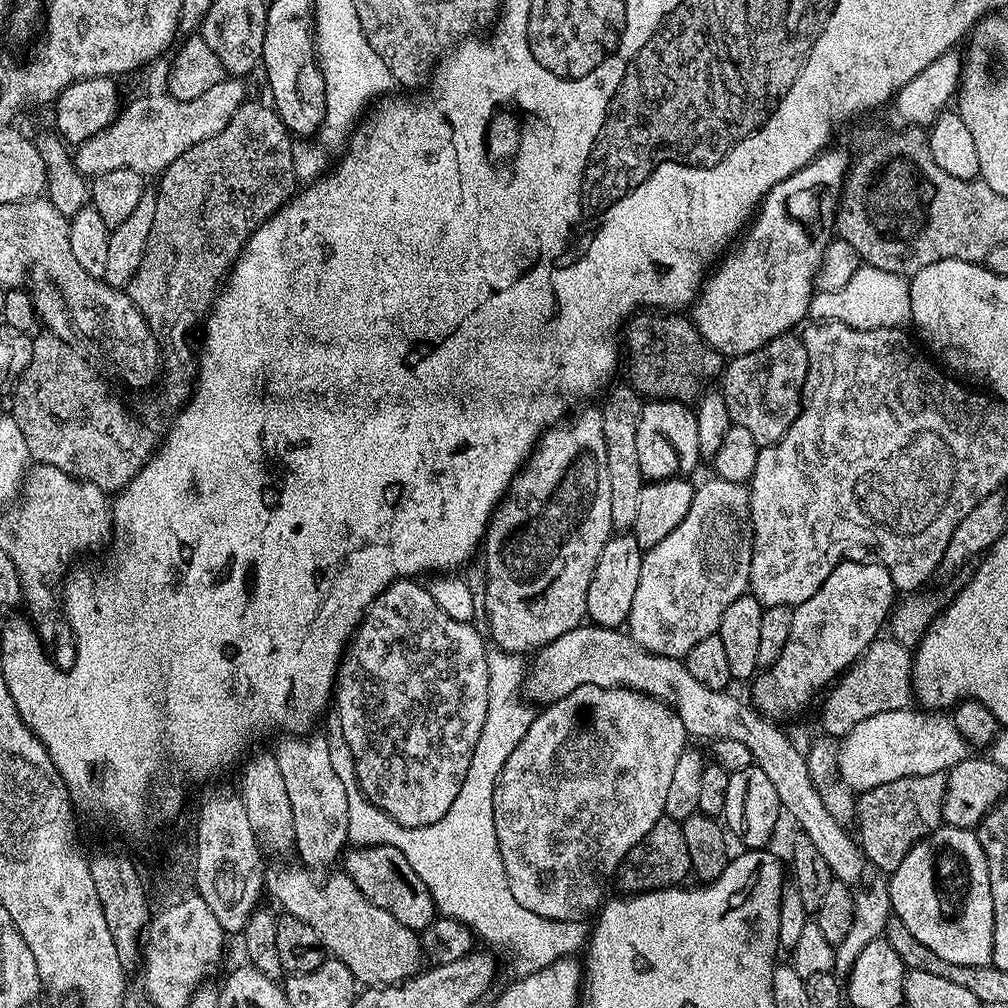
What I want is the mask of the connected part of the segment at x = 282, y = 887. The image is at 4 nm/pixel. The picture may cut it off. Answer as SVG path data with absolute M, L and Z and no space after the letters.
M307 866L300 868L272 868L266 872L266 892L272 895L291 919L301 920L314 926L314 934L318 934L324 943L325 953L341 960L354 974L360 986L391 986L403 984L421 971L422 949L417 933L410 931L394 914L382 910L382 906L374 906L354 886L354 882L345 871L338 876L328 876L319 880L319 875Z

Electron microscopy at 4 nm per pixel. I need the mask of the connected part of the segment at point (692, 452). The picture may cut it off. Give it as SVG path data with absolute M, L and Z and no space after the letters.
M648 400L642 410L642 420L638 427L639 463L645 481L670 480L679 477L681 474L692 474L696 463L701 463L698 446L698 422L696 413L687 404L680 404L677 400Z

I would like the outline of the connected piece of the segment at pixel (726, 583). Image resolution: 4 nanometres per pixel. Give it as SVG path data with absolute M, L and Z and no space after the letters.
M719 478L711 479L706 481L704 485L699 485L696 488L694 498L690 502L690 510L686 512L686 518L662 542L649 547L644 552L642 574L638 578L638 591L634 593L634 606L630 606L627 627L630 629L630 635L633 640L654 655L687 657L688 652L694 650L694 646L698 646L698 642L702 642L702 638L717 635L717 629L720 627L726 608L738 597L745 595L750 588L748 579L750 578L750 568L752 566L752 494L749 485L739 484L738 482L726 482Z

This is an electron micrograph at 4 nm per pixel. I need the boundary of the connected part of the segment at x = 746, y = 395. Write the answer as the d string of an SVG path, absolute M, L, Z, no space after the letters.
M796 334L779 336L758 350L750 350L750 354L731 357L722 373L722 393L731 423L750 430L761 446L776 444L798 418L807 373L806 346Z

